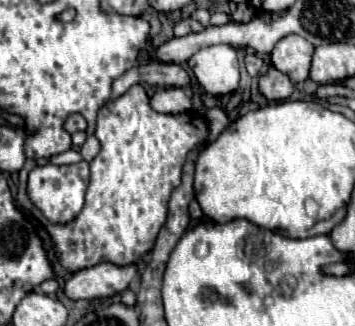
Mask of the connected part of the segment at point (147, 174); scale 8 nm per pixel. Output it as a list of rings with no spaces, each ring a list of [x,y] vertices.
[[[133,84],[123,96],[107,102],[99,110],[99,142],[101,152],[90,163],[89,184],[85,195],[83,210],[69,222],[69,224],[51,224],[43,214],[31,203],[27,195],[27,175],[36,166],[36,161],[27,159],[20,176],[16,201],[18,205],[31,212],[32,215],[53,236],[53,242],[57,246],[61,264],[71,270],[83,270],[91,268],[101,262],[111,262],[117,266],[135,264],[141,260],[155,244],[157,232],[163,226],[167,218],[167,202],[171,196],[171,190],[175,190],[181,184],[182,168],[189,150],[193,150],[199,142],[207,140],[207,122],[197,112],[185,112],[185,114],[159,114],[151,108],[149,96],[141,84]]]

